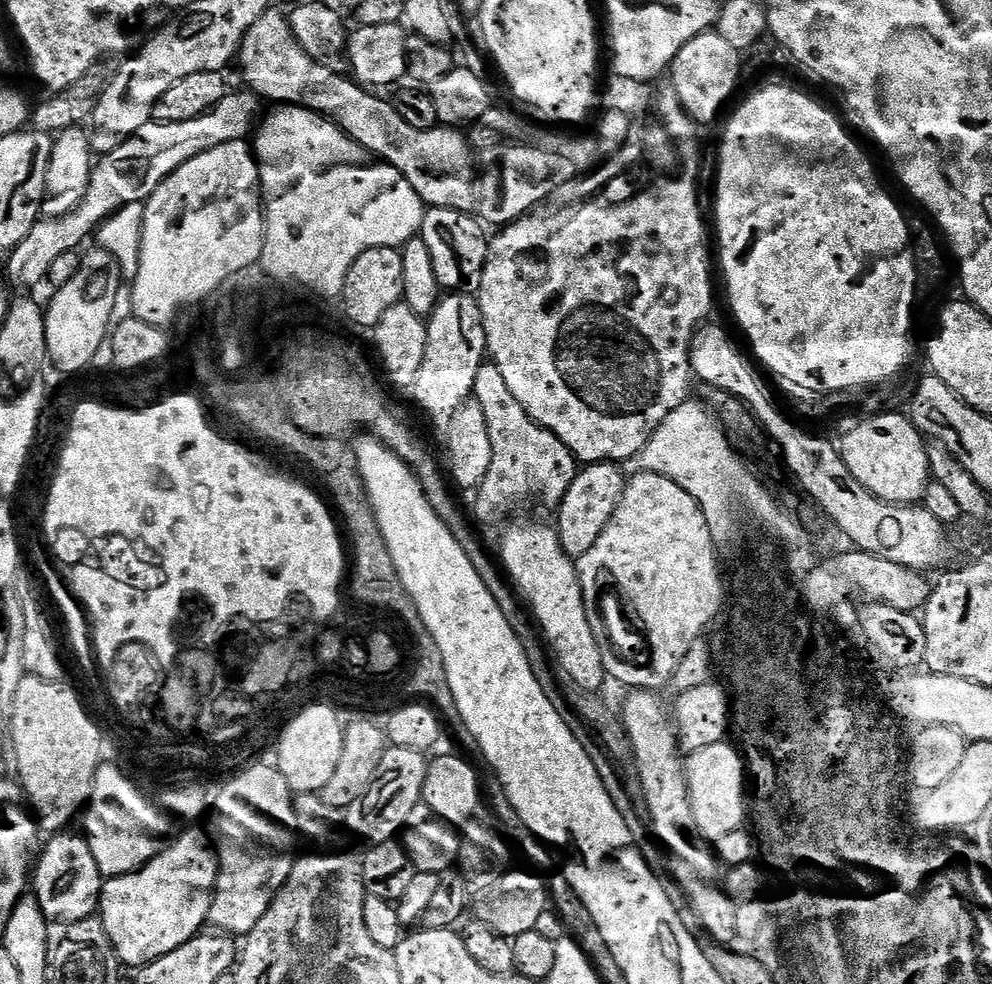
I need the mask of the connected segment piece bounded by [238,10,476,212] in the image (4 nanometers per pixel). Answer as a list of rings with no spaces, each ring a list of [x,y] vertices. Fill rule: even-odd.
[[[270,10],[266,14],[262,14],[262,18],[258,18],[258,22],[254,22],[254,26],[250,26],[250,30],[246,34],[246,38],[240,43],[238,53],[238,65],[244,71],[244,80],[249,89],[260,97],[261,101],[268,102],[273,100],[273,105],[291,106],[293,108],[309,108],[310,111],[316,112],[319,116],[325,116],[331,124],[336,124],[344,131],[347,136],[354,142],[358,142],[366,149],[377,161],[389,164],[394,170],[398,170],[398,174],[402,174],[406,178],[406,182],[410,182],[410,186],[414,186],[414,190],[418,194],[418,198],[424,200],[428,208],[453,208],[459,212],[468,212],[476,203],[476,180],[474,179],[474,155],[473,149],[470,147],[468,137],[463,131],[457,130],[452,126],[437,126],[430,130],[414,130],[414,126],[406,126],[406,122],[402,119],[402,114],[396,112],[396,105],[391,99],[383,100],[383,95],[377,94],[375,91],[369,90],[363,84],[356,83],[355,79],[343,76],[343,71],[335,68],[328,68],[325,64],[314,62],[314,58],[310,58],[310,54],[306,54],[306,50],[298,42],[298,38],[294,34],[294,30],[290,26],[287,15],[282,11]]]

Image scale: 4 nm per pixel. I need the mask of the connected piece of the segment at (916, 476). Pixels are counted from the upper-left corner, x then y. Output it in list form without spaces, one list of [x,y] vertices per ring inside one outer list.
[[[885,410],[879,414],[869,415],[868,420],[861,422],[857,428],[852,428],[844,436],[844,441],[839,441],[838,451],[846,462],[850,474],[870,490],[878,498],[891,504],[919,505],[924,499],[924,491],[930,483],[928,470],[928,444],[925,437],[912,425],[907,415],[899,416],[893,410]]]

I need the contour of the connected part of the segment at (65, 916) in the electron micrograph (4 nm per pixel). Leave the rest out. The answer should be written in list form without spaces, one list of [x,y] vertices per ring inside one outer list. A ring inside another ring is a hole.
[[[72,831],[55,833],[49,839],[52,841],[43,845],[34,864],[35,898],[44,911],[44,917],[57,924],[78,922],[96,916],[100,907],[100,892],[104,889],[106,879],[100,873],[98,862],[94,862],[94,854],[87,839],[79,831]]]

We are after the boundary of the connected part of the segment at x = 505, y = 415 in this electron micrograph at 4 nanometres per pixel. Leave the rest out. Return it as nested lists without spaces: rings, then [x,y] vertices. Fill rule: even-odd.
[[[485,362],[478,370],[472,387],[474,402],[486,418],[486,430],[490,434],[492,461],[486,478],[480,483],[476,496],[476,516],[488,524],[496,524],[519,510],[523,504],[537,500],[546,507],[555,509],[564,500],[570,482],[574,482],[578,461],[572,451],[550,430],[546,430],[510,394],[498,366]]]

